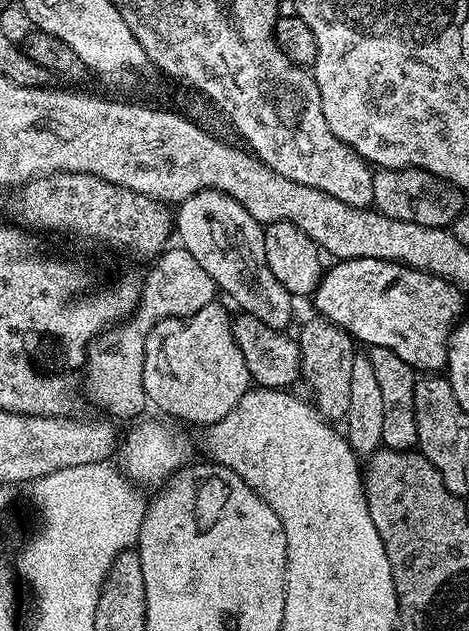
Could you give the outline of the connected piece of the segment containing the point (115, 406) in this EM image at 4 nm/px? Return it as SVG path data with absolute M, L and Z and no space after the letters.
M171 246L154 257L151 269L141 280L139 290L139 305L135 311L125 320L111 325L106 332L96 336L87 350L87 367L85 369L85 396L92 400L99 408L104 408L106 415L111 418L115 416L131 416L139 418L149 408L149 401L145 394L145 342L149 338L149 330L162 320L168 320L171 316L192 316L201 310L201 306L209 306L217 296L217 289L213 278L205 274L205 270L197 263L197 258L189 254L182 246Z

